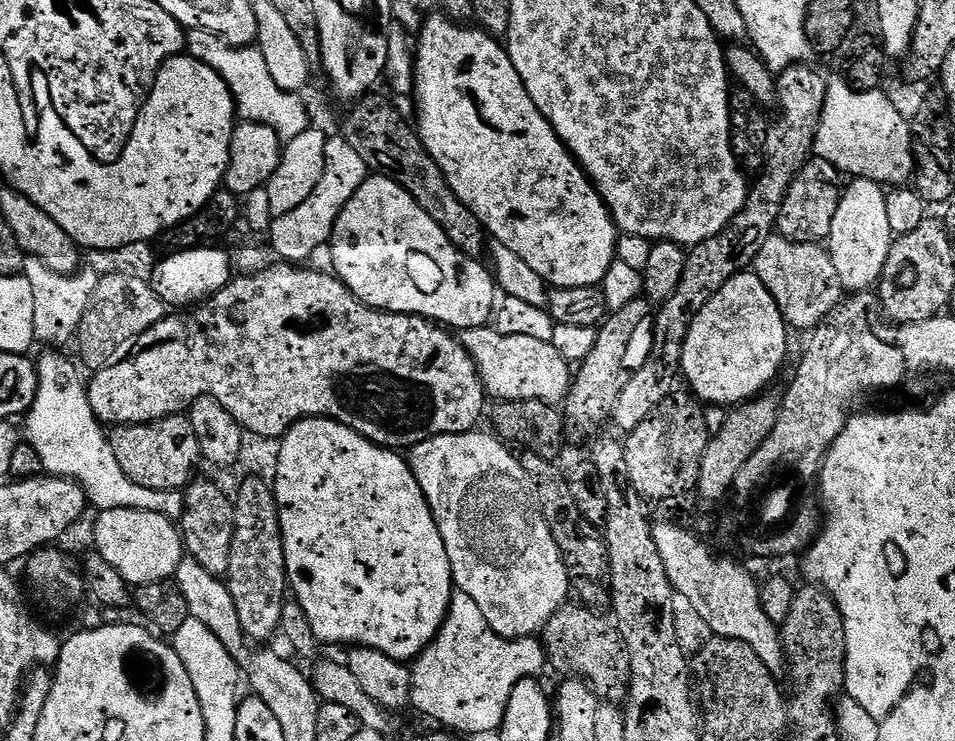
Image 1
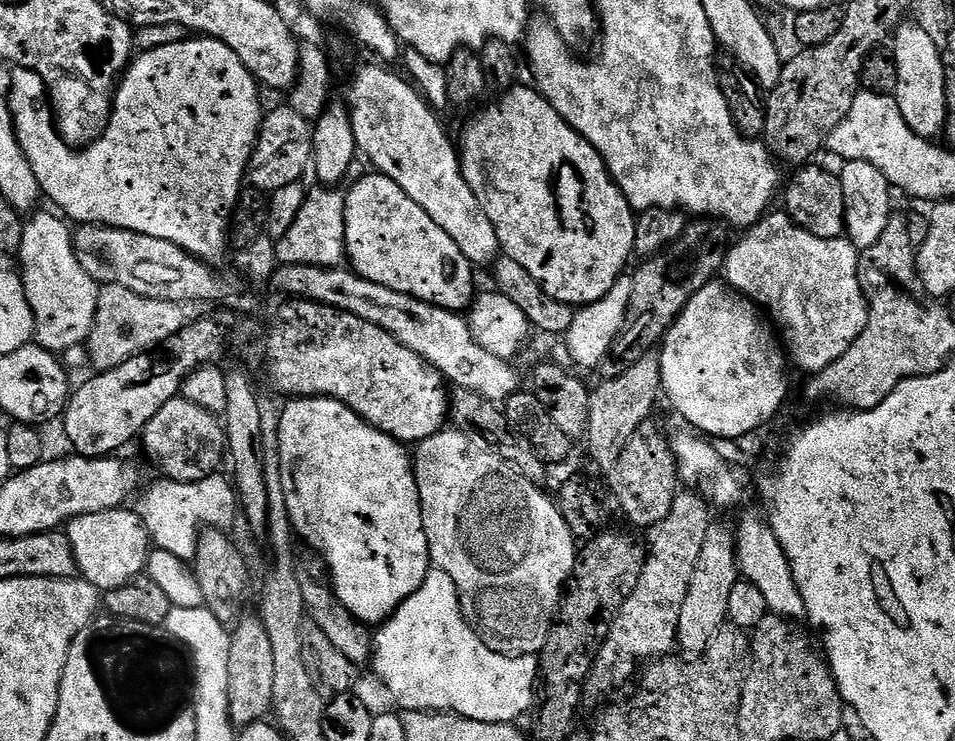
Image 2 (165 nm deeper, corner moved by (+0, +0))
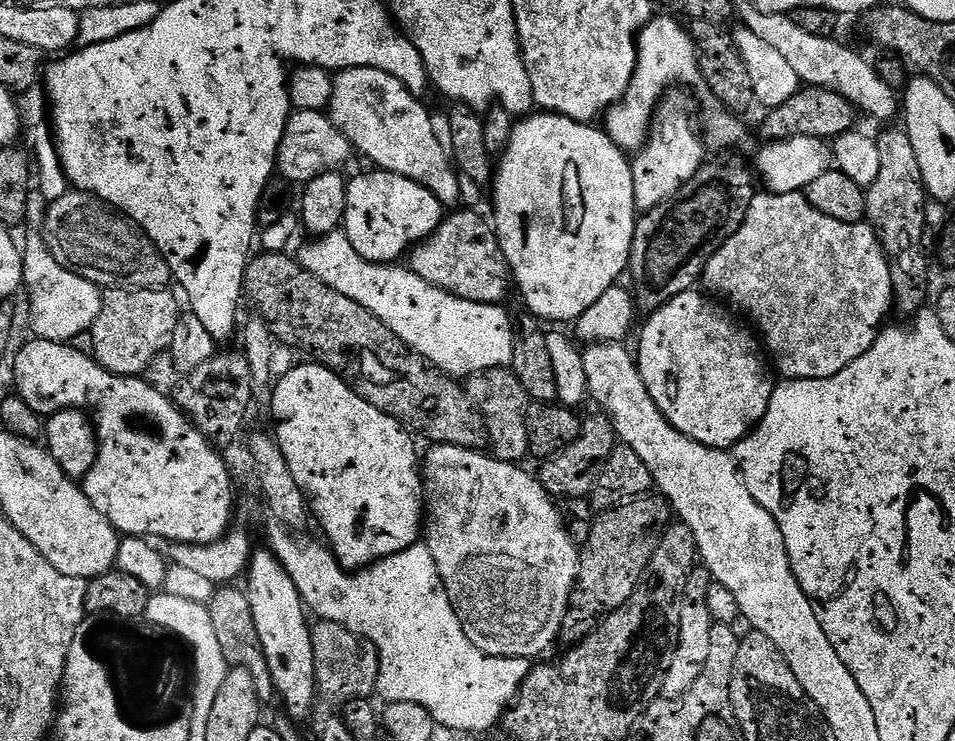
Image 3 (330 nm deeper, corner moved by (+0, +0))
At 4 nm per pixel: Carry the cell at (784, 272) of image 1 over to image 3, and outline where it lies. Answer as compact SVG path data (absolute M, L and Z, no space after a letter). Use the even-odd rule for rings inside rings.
M764 190L761 193L761 196L760 193L753 195L750 202L750 210L746 214L742 226L738 226L738 230L734 235L712 255L710 262L704 267L703 287L713 297L727 302L733 309L741 308L756 323L757 329L755 328L755 331L762 337L763 347L766 349L767 355L768 352L772 355L772 360L776 363L777 370L782 374L781 377L789 380L830 378L834 374L846 370L846 366L850 366L850 362L862 358L862 354L866 354L866 350L870 350L870 346L874 346L877 336L882 331L882 325L885 323L883 320L887 318L888 311L890 313L893 311L894 301L892 298L892 279L890 278L888 256L884 252L884 247L880 245L880 240L876 237L876 232L872 225L867 222L858 224L838 222L838 218L830 218L826 214L814 210L814 206L810 206L810 202L805 198L803 192L778 194L777 192Z

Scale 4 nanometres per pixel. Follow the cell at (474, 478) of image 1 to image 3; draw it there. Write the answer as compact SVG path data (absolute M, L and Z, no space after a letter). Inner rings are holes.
M432 444L428 457L422 460L422 483L426 501L426 543L430 554L434 554L434 562L438 566L438 574L448 591L450 602L464 626L466 638L478 646L485 656L514 656L517 658L533 658L540 656L552 643L557 643L560 627L568 609L568 599L572 596L572 587L576 584L576 575L580 572L580 548L570 542L570 534L564 529L564 517L561 509L554 505L553 497L548 495L535 475L527 476L515 463L497 460L491 454L474 448L450 446L449 444Z

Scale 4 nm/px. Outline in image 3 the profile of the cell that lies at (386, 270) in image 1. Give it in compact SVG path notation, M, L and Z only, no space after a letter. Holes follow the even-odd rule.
M371 170L365 176L351 177L348 180L348 193L346 194L346 214L342 230L347 234L350 246L358 250L358 254L363 260L368 260L372 264L387 264L405 255L409 250L421 244L441 222L446 215L445 205L441 204L437 196L426 186L414 182L405 176L399 176L393 172L383 170Z

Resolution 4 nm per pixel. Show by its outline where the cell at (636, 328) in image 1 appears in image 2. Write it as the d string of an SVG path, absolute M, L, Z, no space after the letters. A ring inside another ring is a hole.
M693 219L671 246L663 252L657 252L655 256L647 257L641 263L644 265L637 272L631 273L632 289L628 313L618 338L614 338L606 358L602 358L598 369L600 380L626 374L626 370L630 370L630 366L634 366L634 362L638 362L646 350L651 349L648 347L657 343L658 337L669 323L668 312L679 314L688 305L690 298L694 298L694 294L702 290L702 286L713 283L721 275L730 247L727 231L729 229L719 220Z

